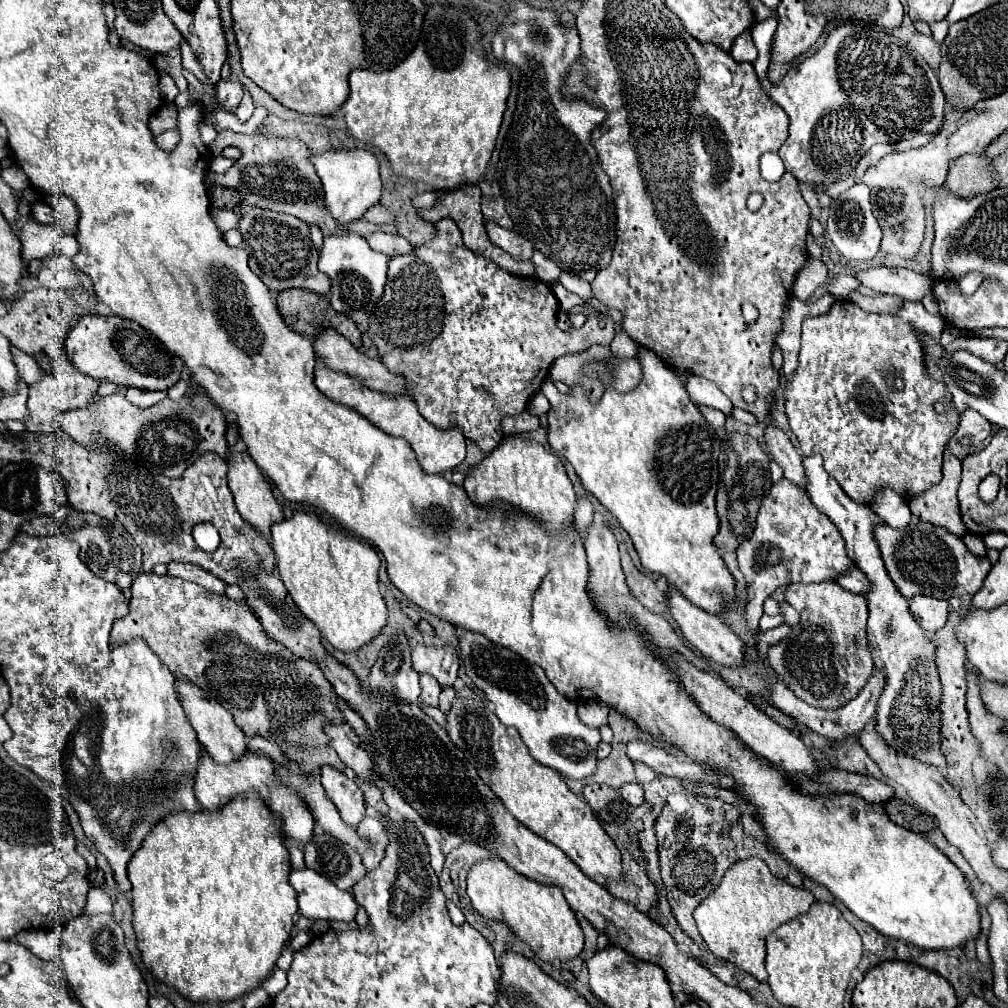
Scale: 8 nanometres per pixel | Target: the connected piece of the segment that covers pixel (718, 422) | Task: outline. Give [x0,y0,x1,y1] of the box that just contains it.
[701,408,725,430]

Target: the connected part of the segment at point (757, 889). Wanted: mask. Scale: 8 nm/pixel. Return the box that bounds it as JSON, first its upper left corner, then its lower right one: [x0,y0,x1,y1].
[693,858,815,982]

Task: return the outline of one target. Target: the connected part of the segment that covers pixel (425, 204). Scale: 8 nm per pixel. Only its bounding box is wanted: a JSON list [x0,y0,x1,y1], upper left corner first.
[413,192,437,210]

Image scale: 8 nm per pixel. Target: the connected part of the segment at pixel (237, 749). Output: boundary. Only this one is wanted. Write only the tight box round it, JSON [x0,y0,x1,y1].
[177,680,247,764]

